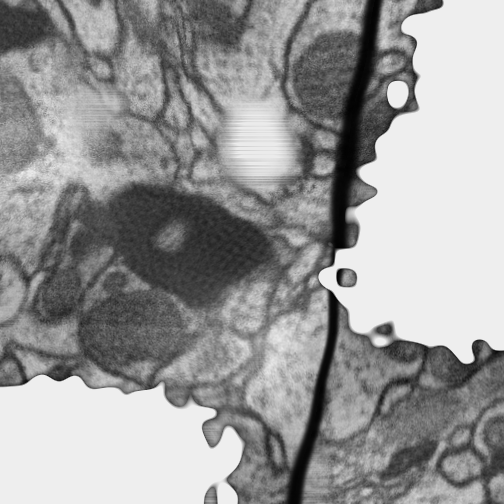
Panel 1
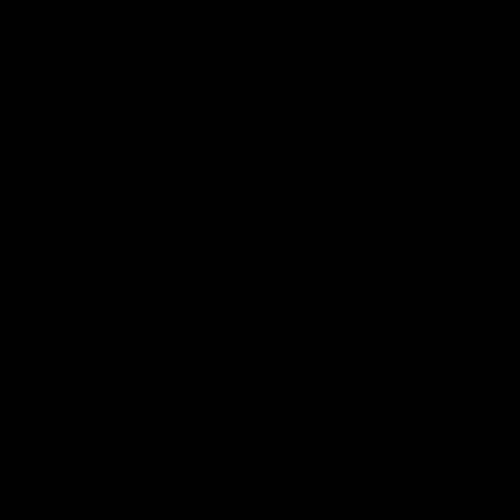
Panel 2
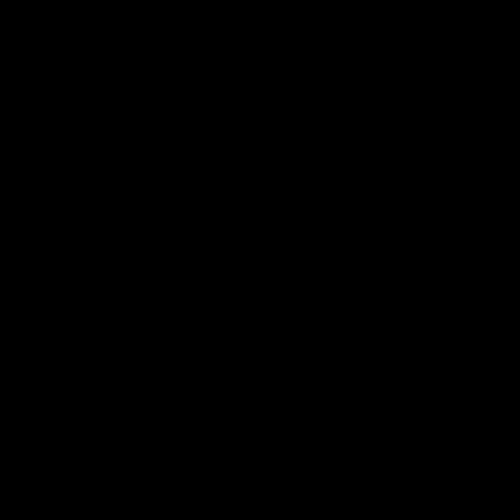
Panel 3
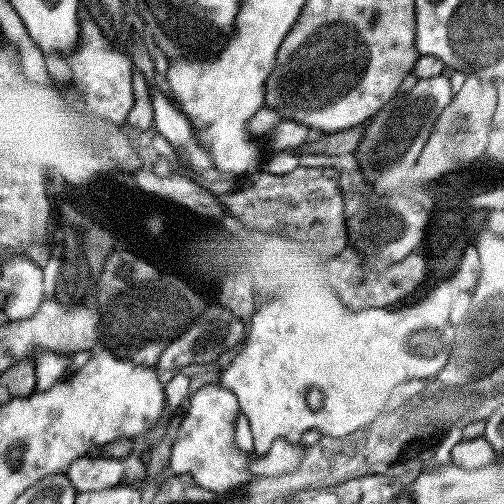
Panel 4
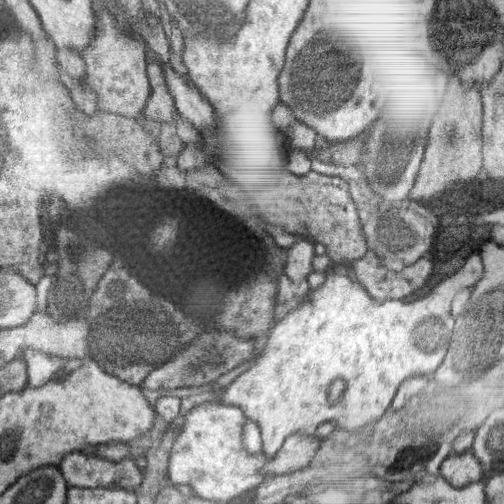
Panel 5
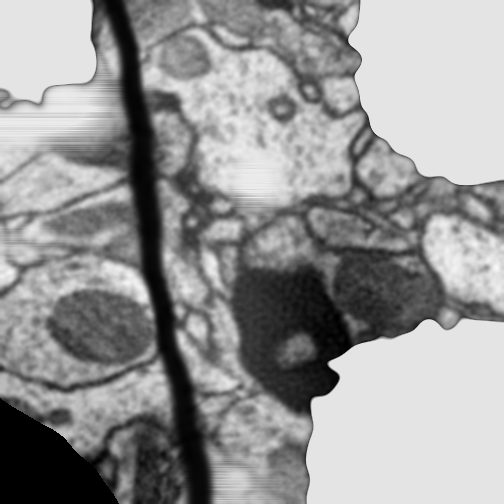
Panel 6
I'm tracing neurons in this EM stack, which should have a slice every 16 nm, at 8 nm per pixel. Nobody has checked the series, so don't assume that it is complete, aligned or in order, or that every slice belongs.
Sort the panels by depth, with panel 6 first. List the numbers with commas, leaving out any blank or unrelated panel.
6, 1, 5, 4

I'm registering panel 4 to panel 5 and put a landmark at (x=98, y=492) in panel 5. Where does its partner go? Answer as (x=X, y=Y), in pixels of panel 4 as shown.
(x=104, y=494)

